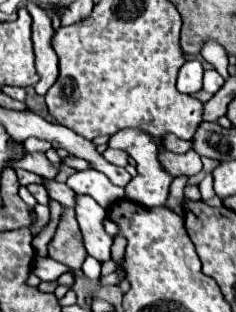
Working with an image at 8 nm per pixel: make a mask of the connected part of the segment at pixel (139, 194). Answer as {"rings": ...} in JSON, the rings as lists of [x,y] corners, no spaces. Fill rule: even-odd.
{"rings":[[[123,129],[115,133],[109,141],[109,147],[127,151],[137,163],[137,175],[125,187],[127,195],[141,203],[143,207],[153,207],[155,201],[165,201],[171,185],[171,175],[161,169],[157,161],[157,143],[145,131]]]}

